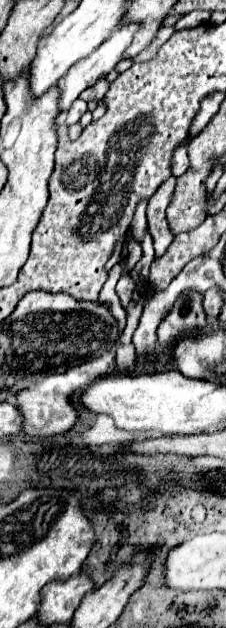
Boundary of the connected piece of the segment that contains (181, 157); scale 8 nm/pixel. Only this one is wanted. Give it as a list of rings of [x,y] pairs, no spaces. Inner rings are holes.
[[[192,138],[186,143],[186,145],[180,145],[176,151],[174,151],[174,157],[172,157],[172,175],[174,177],[180,177],[186,169],[188,169],[188,143],[190,143]]]

